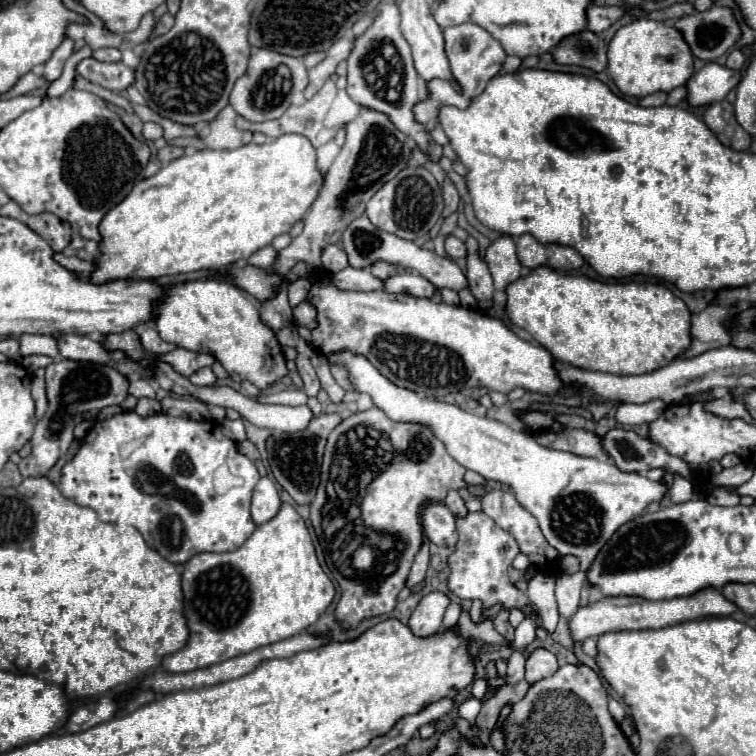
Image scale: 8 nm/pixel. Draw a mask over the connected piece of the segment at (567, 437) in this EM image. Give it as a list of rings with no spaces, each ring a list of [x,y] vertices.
[[[565,429],[561,435],[535,433],[535,439],[537,443],[551,447],[551,449],[569,451],[569,453],[583,455],[583,457],[597,457],[597,459],[605,457],[601,443],[599,443],[599,435],[585,431],[585,429]]]

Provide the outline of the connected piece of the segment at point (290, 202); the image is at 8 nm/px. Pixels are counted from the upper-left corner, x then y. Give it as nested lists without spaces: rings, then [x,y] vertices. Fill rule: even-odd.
[[[281,135],[281,137],[277,137],[277,139],[273,139],[265,145],[249,143],[249,145],[235,149],[235,151],[213,151],[213,149],[193,151],[193,155],[183,155],[183,157],[163,165],[153,177],[139,181],[131,189],[131,193],[119,205],[115,205],[103,217],[103,221],[99,223],[99,233],[101,233],[99,255],[95,259],[95,269],[89,277],[93,279],[93,283],[109,283],[109,279],[159,279],[159,277],[171,277],[171,275],[191,273],[191,271],[199,271],[199,269],[223,269],[223,267],[231,267],[239,259],[249,259],[255,251],[269,245],[273,241],[273,237],[277,237],[281,233],[289,233],[293,223],[303,219],[303,215],[307,213],[307,209],[315,201],[319,187],[323,183],[323,177],[317,171],[315,159],[317,159],[315,147],[309,143],[307,137],[303,137],[303,135]]]

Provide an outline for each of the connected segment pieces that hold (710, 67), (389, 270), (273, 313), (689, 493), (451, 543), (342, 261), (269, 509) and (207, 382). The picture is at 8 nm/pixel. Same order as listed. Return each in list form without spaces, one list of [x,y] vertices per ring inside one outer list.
[[[707,63],[687,81],[687,103],[691,107],[701,107],[723,101],[725,95],[737,87],[739,79],[741,75],[737,71],[731,71],[719,63]]]
[[[373,263],[371,271],[373,271],[373,275],[375,275],[375,277],[387,279],[389,275],[397,275],[397,273],[401,271],[401,267],[389,267],[389,263]]]
[[[287,285],[279,289],[279,295],[275,299],[269,299],[263,303],[261,319],[273,331],[279,331],[283,325],[289,325],[293,321],[293,309],[287,301]]]
[[[675,477],[673,481],[673,489],[671,489],[671,497],[675,503],[681,503],[681,501],[689,501],[693,497],[693,487],[687,479],[683,477]]]
[[[443,503],[425,505],[421,511],[423,531],[431,543],[439,547],[455,547],[457,543],[457,527],[455,517]]]
[[[329,245],[323,249],[323,267],[329,273],[343,271],[349,265],[349,259],[345,259],[345,251],[341,251],[341,245]]]
[[[261,477],[261,481],[253,491],[253,501],[251,501],[251,517],[255,525],[273,519],[273,515],[277,515],[279,509],[281,509],[281,499],[275,483],[269,477]]]
[[[203,367],[203,369],[199,369],[197,373],[193,373],[193,375],[189,377],[189,381],[191,381],[193,385],[199,385],[199,387],[213,387],[213,385],[217,383],[217,379],[215,379],[215,375],[213,375],[213,371],[211,371],[209,367]]]

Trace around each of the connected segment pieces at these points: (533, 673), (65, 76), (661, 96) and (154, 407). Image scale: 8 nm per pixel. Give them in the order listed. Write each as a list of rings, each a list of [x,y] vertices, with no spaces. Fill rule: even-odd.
[[[539,647],[535,649],[529,659],[527,659],[527,665],[525,665],[525,679],[529,683],[537,683],[545,677],[551,677],[555,671],[557,671],[557,659],[555,659],[555,653]]]
[[[63,71],[59,79],[49,83],[47,97],[61,97],[73,85],[73,77],[75,77],[75,71]]]
[[[653,93],[653,95],[647,95],[647,97],[639,99],[639,105],[643,105],[643,107],[659,107],[659,105],[665,103],[665,99],[667,99],[667,93]]]
[[[141,397],[137,407],[133,409],[137,415],[141,417],[147,417],[147,415],[155,415],[161,411],[161,403],[157,399],[147,399],[147,397]]]

